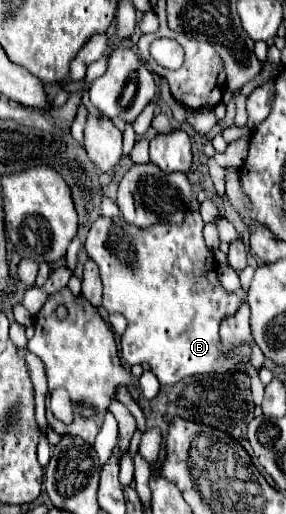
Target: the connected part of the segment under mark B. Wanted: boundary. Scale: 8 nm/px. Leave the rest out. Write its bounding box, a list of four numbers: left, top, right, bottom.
[84,214,248,384]

